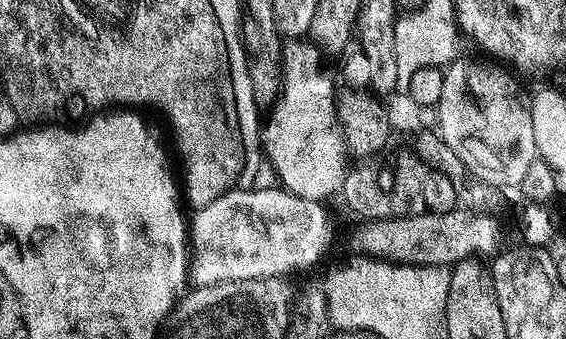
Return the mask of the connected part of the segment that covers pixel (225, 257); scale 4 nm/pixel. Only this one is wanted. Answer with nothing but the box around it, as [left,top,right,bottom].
[189,188,335,287]

